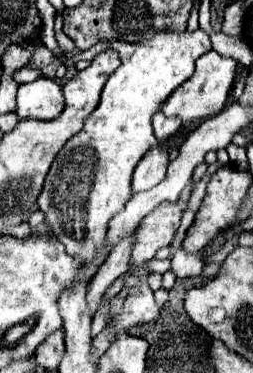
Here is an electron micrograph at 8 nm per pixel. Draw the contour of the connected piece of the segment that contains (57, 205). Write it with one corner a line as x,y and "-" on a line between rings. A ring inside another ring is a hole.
201,29
195,33
173,33
173,31
159,31
153,39
143,43
97,43
91,49
75,54
74,63
80,60
93,60
101,51
113,49
119,53
121,65
119,69
109,77
105,83
105,89
101,93
101,101
97,109
87,117
83,129
63,145
59,151
59,157
55,157
55,165
51,165
47,173
47,181
43,185
43,193
39,195
39,209
45,213
45,221
49,223
51,231
57,235
57,239
65,245
67,253
77,257
79,261
93,261
97,257
97,249
105,243
107,235
107,223
109,219
123,209
123,205
129,201
131,193
131,175
135,165
141,161
141,157
153,149
159,141
153,135
151,117
155,111
161,109
165,99
183,83
187,81
195,71
195,61
211,51
209,35

